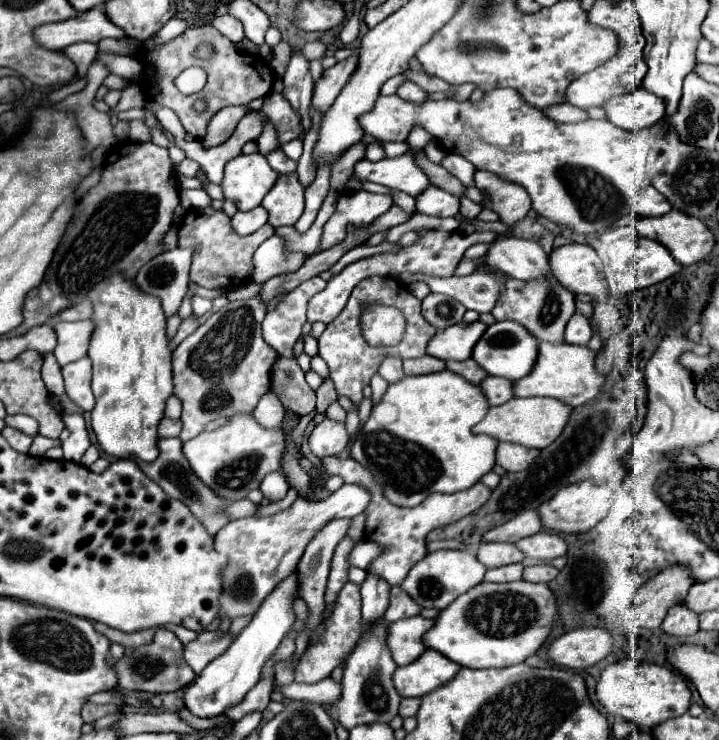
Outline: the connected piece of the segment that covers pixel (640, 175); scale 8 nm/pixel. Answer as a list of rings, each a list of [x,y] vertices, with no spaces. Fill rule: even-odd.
[[[514,89],[488,91],[484,99],[476,105],[470,101],[458,103],[452,99],[408,103],[398,95],[390,95],[390,97],[380,95],[372,111],[360,115],[360,127],[364,129],[366,135],[372,135],[376,141],[378,139],[406,141],[414,127],[422,127],[440,141],[444,151],[460,153],[476,169],[492,171],[508,181],[522,185],[528,191],[532,199],[532,209],[538,215],[580,235],[608,229],[614,223],[614,213],[618,215],[618,203],[620,203],[620,215],[638,213],[642,217],[658,217],[672,209],[666,197],[660,195],[650,183],[646,159],[652,147],[646,141],[642,141],[638,133],[618,129],[606,119],[600,119],[600,121],[586,119],[580,123],[556,123],[544,117],[540,109],[526,105],[524,99]]]

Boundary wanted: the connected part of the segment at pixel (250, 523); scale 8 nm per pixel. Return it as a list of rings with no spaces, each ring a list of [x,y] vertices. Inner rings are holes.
[[[342,485],[336,493],[322,501],[310,501],[304,497],[298,497],[288,509],[278,511],[268,517],[246,517],[246,519],[236,519],[222,527],[218,535],[214,537],[214,547],[224,551],[228,557],[228,565],[222,575],[222,597],[220,597],[220,615],[228,615],[230,619],[240,617],[240,615],[252,615],[258,611],[266,595],[288,575],[296,571],[296,565],[300,561],[300,555],[304,553],[304,547],[312,541],[312,535],[324,527],[324,523],[332,519],[344,519],[344,517],[354,517],[360,515],[370,501],[370,493],[360,487],[360,485]]]

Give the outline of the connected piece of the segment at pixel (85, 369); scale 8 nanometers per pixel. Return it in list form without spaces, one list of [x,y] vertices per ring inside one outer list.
[[[82,357],[80,361],[74,361],[74,363],[68,363],[62,367],[66,395],[82,411],[90,411],[94,407],[94,395],[90,389],[90,373],[92,373],[92,363],[88,357]]]

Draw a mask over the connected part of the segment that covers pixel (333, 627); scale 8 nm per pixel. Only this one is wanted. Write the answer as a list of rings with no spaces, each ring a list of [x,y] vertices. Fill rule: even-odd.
[[[346,583],[342,591],[338,593],[332,615],[326,619],[326,633],[314,645],[310,645],[300,657],[296,671],[294,671],[296,683],[316,683],[316,681],[330,677],[330,673],[342,663],[344,655],[348,655],[356,647],[362,635],[360,627],[362,627],[360,625],[360,587],[354,583]]]

